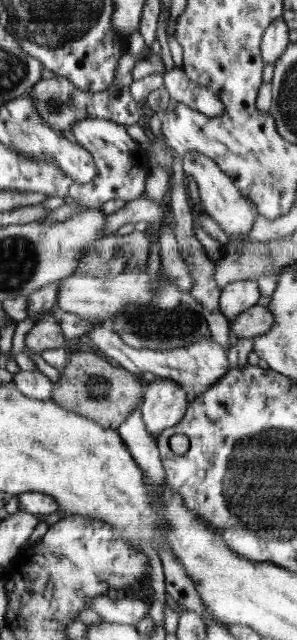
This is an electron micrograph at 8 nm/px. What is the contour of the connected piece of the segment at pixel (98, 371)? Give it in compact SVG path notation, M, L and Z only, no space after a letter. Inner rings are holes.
M78 352L69 354L50 399L58 402L62 409L90 418L103 428L116 430L129 418L131 411L140 408L145 389L146 383L140 375L127 371L102 354Z

